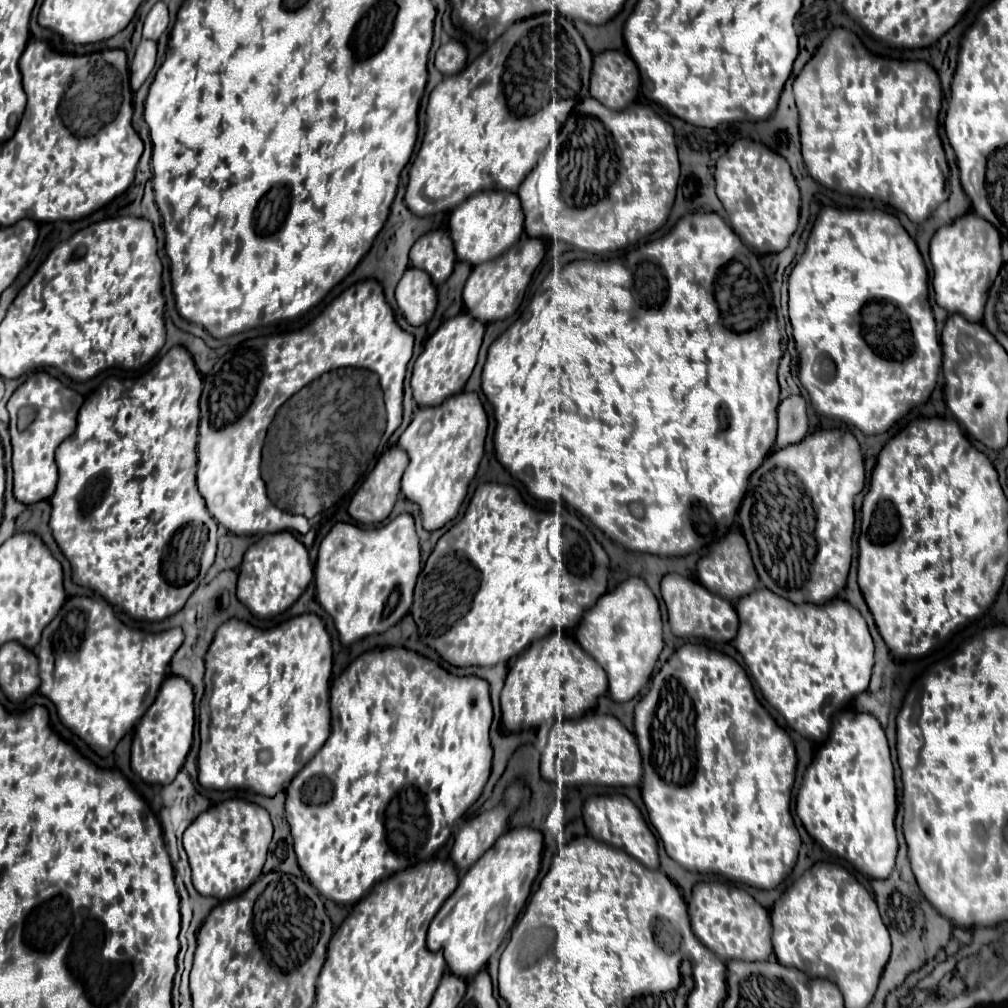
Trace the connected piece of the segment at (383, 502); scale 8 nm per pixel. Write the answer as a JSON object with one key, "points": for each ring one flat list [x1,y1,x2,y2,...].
{"points":[[397,444,391,446,389,450,385,450,385,452,379,456,375,468,367,474,367,478,363,480,363,484,361,484,361,486,357,488,357,492,353,494,351,504,349,504,349,514,351,514,355,520,365,522,365,524,373,524,373,522,385,520,385,518,389,516,389,512,391,512,395,500,397,500,399,490,401,490,401,476,403,476,403,472,405,472,407,464,409,464,409,456,407,456,407,452,405,452,403,448,399,448]]}

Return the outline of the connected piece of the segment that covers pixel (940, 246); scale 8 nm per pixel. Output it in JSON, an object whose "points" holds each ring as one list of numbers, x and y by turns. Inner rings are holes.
{"points":[[967,212,933,234,929,258,933,258,933,288,937,304,951,314,963,314,969,322,981,322,987,290,1003,264,1001,236,997,228,979,214]]}

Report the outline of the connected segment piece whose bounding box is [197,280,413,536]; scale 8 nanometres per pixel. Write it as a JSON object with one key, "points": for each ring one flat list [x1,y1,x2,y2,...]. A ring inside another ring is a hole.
{"points":[[363,280,343,290,301,330,249,338,219,358,213,370,203,378,197,442,197,486,211,516,239,536,279,530,305,534,313,528,319,516,305,518,287,514,267,496,261,478,261,448,267,426,271,418,275,418,275,410,291,398,295,390,301,390,321,374,347,366,367,368,379,376,385,398,387,428,381,444,381,448,385,448,403,416,403,380,407,362,413,356,413,334,405,334,385,302,381,284,377,280]]}

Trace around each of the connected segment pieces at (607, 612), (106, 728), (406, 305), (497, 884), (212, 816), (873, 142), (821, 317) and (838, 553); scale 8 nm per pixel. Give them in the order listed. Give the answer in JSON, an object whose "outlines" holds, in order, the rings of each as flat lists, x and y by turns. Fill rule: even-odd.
{"outlines":[[[631,576,613,592,603,594,595,606,585,612,579,626,577,642,603,666,609,680,609,696,615,702,631,700,647,684,663,648,661,608,655,594,643,578]],[[71,596,61,606,53,622,43,630,43,638,37,648,39,658,39,676,41,676,41,694,45,694,57,708,61,722,85,740,97,754,107,756,113,752,117,742,129,732,139,718,145,714,147,706,155,700,155,694,167,676,167,666,175,650,183,642,183,630,173,628,161,634,145,634,143,630,133,630,125,626,115,614,113,608,103,600,89,596]],[[409,266,401,276,395,298,407,322,413,326,427,322,437,306,437,292,429,274,413,266]],[[523,826,505,832,469,868,469,872,461,878,457,890,441,906,429,926,427,948,441,950,453,974,461,978,475,976,499,948,527,902,531,884,539,872,541,848,543,836,535,828]],[[229,798,201,812,183,834,183,846,193,870,193,886,197,892,227,900,247,890,263,870,271,836,273,826,269,814,259,804]],[[837,26,795,78,793,96,799,110,803,162,819,184,841,194,883,200,917,224,947,200,949,190,945,190,945,174,939,166,939,160,945,156,937,120,941,110,941,82,931,64,875,56,855,32]],[[825,206,819,210,811,234,807,238,807,248,801,254,801,258,795,262,791,274,789,274,789,320,793,326,793,338,797,344,799,354,799,380,809,392,811,406,817,414,831,416,837,420,843,420,851,426,857,426,863,434,877,434,889,430,899,418,903,418,913,406,925,402,929,394,935,388,939,366,941,366,941,344,939,344,939,332,933,316,931,304,927,302,927,268,923,264,923,258,917,250,917,244,913,238,905,232,899,218,893,214,887,214,883,210,839,210,833,206],[819,354,827,354,835,362,835,376,833,378,819,378,815,374,815,360]],[[837,428,815,430,813,434,807,434,801,442,779,448,765,458,765,462,751,474,747,494,739,506,741,532,749,544,755,570,765,588,795,604,823,604,841,594,851,564,851,538,855,528,853,500,855,494,863,490,863,486,863,456,859,450,859,442,851,432,843,432]]]}

